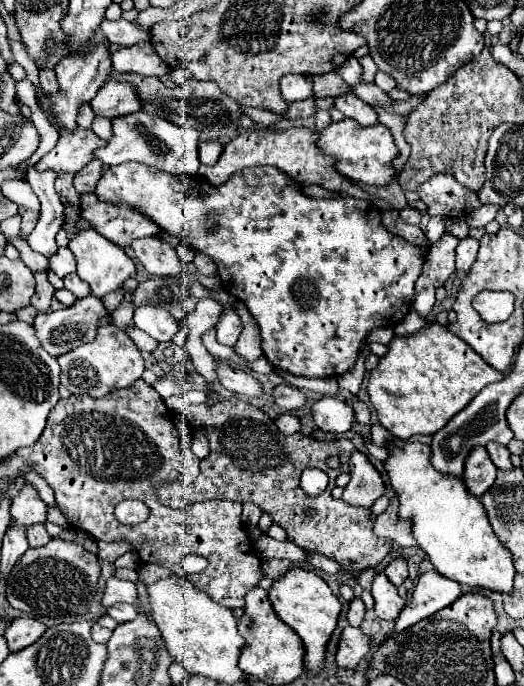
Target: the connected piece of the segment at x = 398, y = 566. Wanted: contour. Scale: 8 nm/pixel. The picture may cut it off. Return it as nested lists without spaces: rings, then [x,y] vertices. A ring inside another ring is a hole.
[[[393,559],[387,567],[385,567],[385,571],[383,571],[385,575],[387,575],[387,579],[395,585],[395,587],[401,587],[403,585],[403,581],[407,579],[407,561],[405,559]]]

